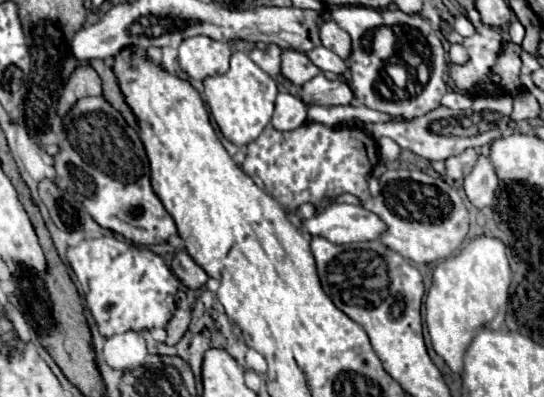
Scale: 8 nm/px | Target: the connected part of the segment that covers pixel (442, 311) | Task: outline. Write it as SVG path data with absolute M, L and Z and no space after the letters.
M476 236L472 238L456 256L446 258L434 268L432 286L426 296L426 324L432 338L434 350L446 360L452 372L462 372L462 356L472 342L472 338L482 330L498 330L505 323L508 307L508 286L510 286L510 264L506 258L506 246L502 240L492 236Z

